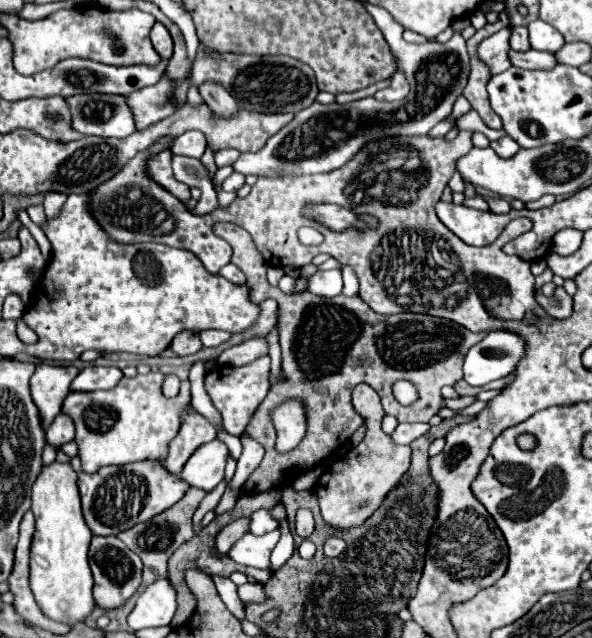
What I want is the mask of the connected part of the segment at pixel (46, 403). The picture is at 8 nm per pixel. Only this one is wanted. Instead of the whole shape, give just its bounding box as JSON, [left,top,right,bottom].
[30,363,78,429]

